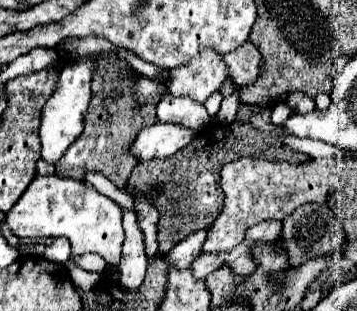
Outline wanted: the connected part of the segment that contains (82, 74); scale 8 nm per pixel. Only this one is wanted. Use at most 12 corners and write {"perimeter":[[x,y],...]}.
{"perimeter":[[94,61],[64,65],[42,109],[42,159],[82,135]]}

